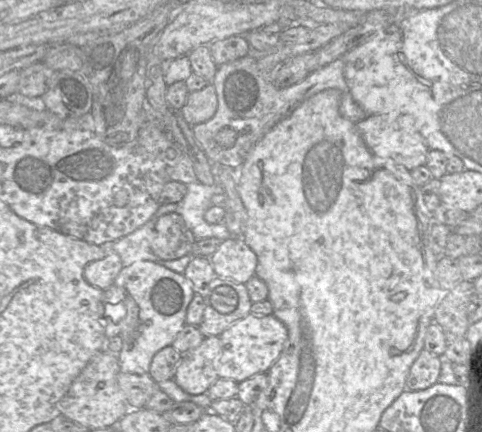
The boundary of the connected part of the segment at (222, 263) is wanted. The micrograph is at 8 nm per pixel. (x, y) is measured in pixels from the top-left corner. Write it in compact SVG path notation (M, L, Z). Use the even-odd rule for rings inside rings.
M230 237L210 257L216 277L247 283L255 276L257 256L241 237Z

